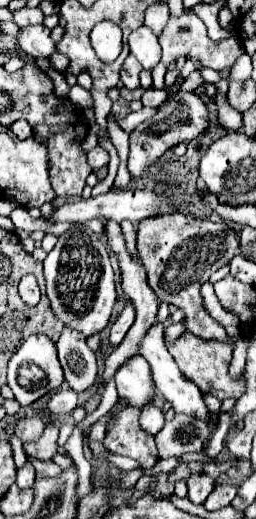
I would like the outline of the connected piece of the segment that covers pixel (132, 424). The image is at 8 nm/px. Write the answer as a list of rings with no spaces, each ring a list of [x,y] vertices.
[[[125,408],[107,428],[105,448],[113,454],[135,458],[143,470],[159,460],[155,438],[147,436],[139,426],[139,408]]]

